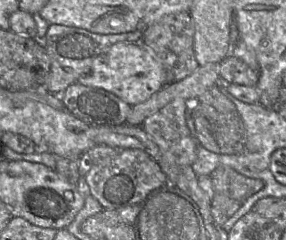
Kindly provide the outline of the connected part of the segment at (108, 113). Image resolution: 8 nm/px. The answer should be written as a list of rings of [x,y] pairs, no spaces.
[[[75,82],[64,90],[63,106],[72,115],[93,126],[126,123],[132,106],[101,88]]]

